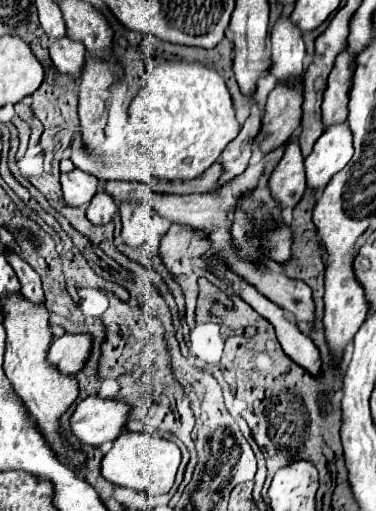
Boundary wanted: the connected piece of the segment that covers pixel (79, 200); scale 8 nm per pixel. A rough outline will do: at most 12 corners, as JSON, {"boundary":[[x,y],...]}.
{"boundary":[[73,169],[61,175],[65,205],[85,207],[99,179]]}

